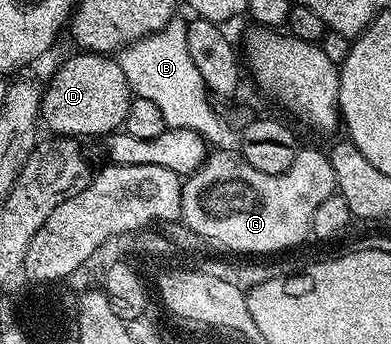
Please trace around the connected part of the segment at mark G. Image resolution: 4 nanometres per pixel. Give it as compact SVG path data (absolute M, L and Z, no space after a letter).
M300 147L293 158L293 166L289 166L289 170L285 170L281 174L261 174L261 170L253 170L253 166L249 166L249 162L245 162L242 155L235 153L234 156L231 152L212 151L203 161L202 166L186 177L185 183L182 185L180 194L181 221L189 230L207 238L212 245L216 243L225 244L226 247L223 252L227 254L283 254L288 250L298 249L302 245L299 243L311 236L311 219L317 210L317 206L321 206L321 202L325 202L325 198L336 195L336 192L333 166L331 165L330 155L326 151L318 152L315 148Z

